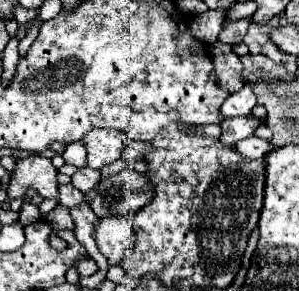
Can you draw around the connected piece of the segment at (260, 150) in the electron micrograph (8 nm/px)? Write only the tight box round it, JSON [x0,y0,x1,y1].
[236,136,272,160]

